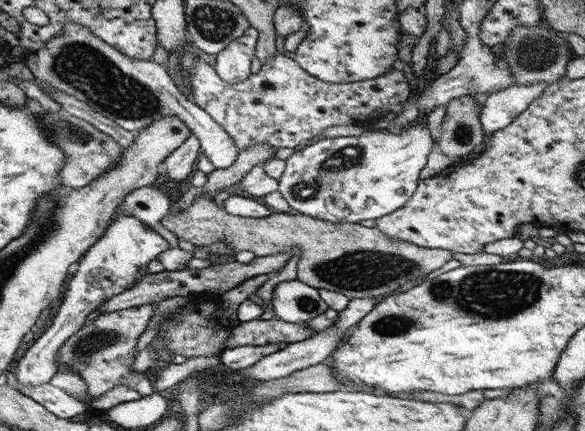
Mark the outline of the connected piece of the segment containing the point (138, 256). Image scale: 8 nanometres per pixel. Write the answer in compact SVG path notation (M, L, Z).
M116 212L103 236L81 257L72 270L72 279L68 282L66 296L52 321L52 325L28 348L20 358L16 377L22 385L42 385L50 382L59 371L57 355L62 344L78 332L85 324L86 316L96 310L105 300L133 288L139 279L146 275L148 264L166 250L169 250L168 240L154 231L142 220Z

